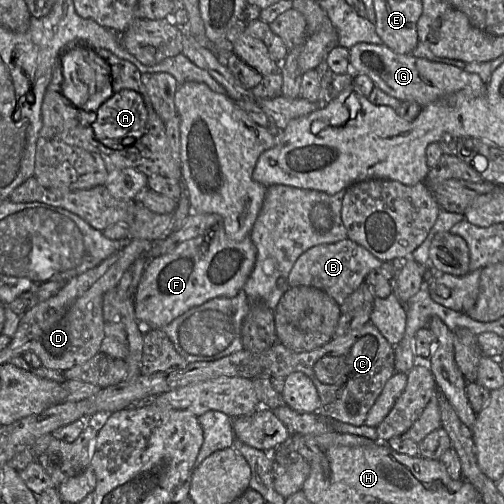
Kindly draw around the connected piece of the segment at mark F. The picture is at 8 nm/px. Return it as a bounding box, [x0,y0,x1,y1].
[134,214,256,329]

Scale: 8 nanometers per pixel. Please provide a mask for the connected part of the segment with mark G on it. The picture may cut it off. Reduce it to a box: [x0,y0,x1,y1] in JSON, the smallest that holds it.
[349,42,486,108]

